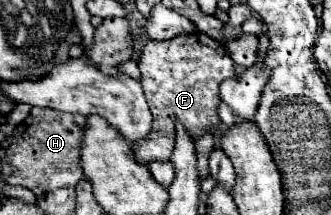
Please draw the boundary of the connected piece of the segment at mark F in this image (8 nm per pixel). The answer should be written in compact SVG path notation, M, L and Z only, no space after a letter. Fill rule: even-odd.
M203 32L185 34L179 38L149 42L143 48L139 68L143 74L141 86L149 102L151 114L155 116L155 130L147 142L131 146L139 164L149 166L151 162L167 162L175 148L175 122L181 122L187 134L197 142L205 134L221 134L219 108L219 84L229 78L237 78L235 62L229 56L225 44L205 36Z

